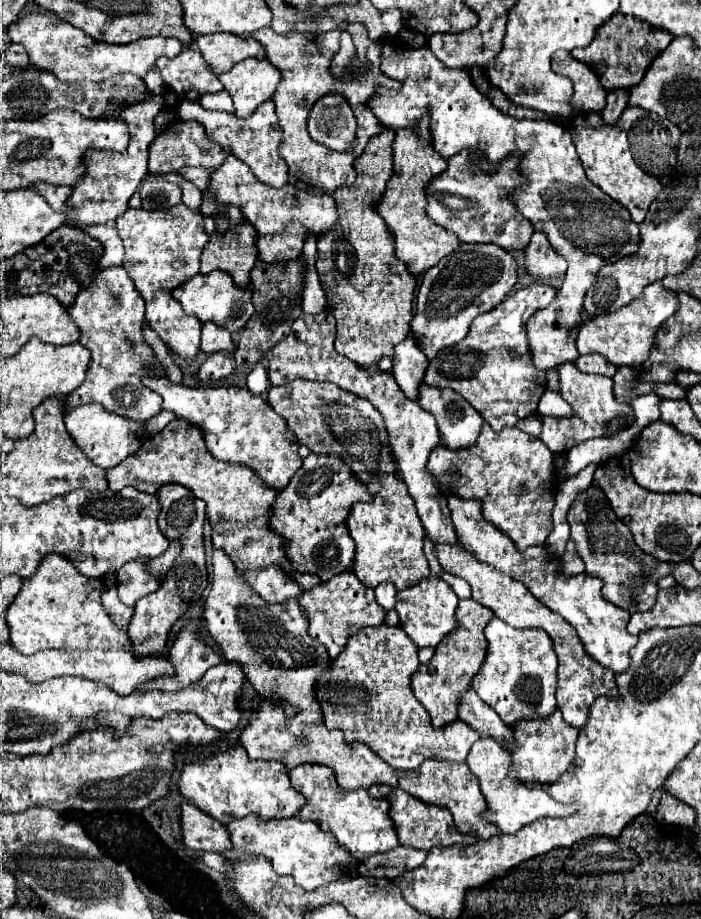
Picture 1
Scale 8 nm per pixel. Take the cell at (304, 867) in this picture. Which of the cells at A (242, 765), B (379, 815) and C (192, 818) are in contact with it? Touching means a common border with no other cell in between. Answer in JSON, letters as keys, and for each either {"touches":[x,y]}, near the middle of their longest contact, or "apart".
{"A":{"touches":[261,820]},"B":{"touches":[333,834]},"C":{"touches":[229,838]}}

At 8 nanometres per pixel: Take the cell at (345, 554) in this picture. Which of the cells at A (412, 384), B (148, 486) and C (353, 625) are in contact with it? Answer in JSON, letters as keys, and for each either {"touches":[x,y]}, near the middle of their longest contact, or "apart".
{"A":"apart","B":{"touches":[286,554]},"C":{"touches":[336,575]}}

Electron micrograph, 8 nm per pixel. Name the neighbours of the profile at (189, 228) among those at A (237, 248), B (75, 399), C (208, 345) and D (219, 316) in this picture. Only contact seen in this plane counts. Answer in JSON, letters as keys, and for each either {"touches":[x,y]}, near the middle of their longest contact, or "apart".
{"A":{"touches":[200,254]},"B":{"touches":[136,290]},"C":{"touches":[200,336]},"D":{"touches":[179,301]}}

